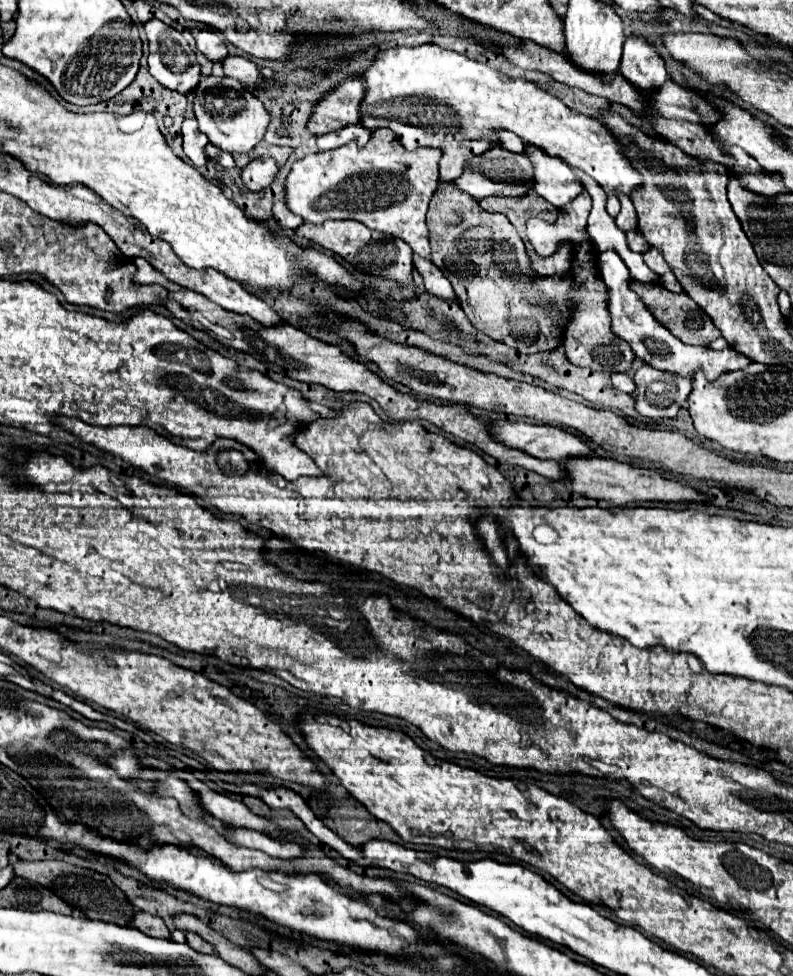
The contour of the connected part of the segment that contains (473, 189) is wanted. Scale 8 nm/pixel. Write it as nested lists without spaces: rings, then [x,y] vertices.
[[[496,146],[496,148],[486,150],[482,156],[470,158],[470,164],[466,164],[462,176],[452,180],[452,184],[458,190],[480,200],[486,196],[522,196],[524,194],[522,182],[532,180],[532,178],[534,178],[534,172],[530,168],[530,162],[522,154],[512,154],[512,152]]]

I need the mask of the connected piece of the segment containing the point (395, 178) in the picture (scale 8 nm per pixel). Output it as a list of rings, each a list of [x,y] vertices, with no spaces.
[[[388,128],[374,130],[372,140],[362,150],[358,150],[356,144],[346,144],[328,152],[316,152],[304,156],[302,160],[296,160],[284,182],[286,204],[294,214],[302,216],[304,222],[322,224],[326,220],[346,220],[346,218],[358,220],[372,230],[390,232],[392,236],[402,238],[414,250],[414,254],[422,258],[430,258],[426,210],[436,186],[438,186],[438,152],[430,148],[406,150]]]

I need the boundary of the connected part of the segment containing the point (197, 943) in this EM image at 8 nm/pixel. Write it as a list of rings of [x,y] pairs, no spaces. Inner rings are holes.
[[[186,932],[186,942],[188,942],[190,948],[194,948],[196,952],[202,952],[202,954],[210,954],[210,952],[214,952],[214,948],[212,948],[206,940],[202,940],[198,934]]]

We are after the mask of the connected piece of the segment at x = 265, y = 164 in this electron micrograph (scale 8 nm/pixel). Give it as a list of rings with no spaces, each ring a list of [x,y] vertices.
[[[256,158],[242,168],[242,182],[250,192],[258,192],[272,184],[278,164],[272,158]]]

